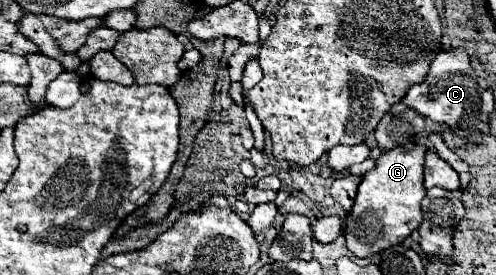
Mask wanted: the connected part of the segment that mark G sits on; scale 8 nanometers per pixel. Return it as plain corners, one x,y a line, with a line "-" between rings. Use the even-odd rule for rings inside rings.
405,144
383,152
377,158
373,170
365,172
355,196
355,204
347,214
347,248
359,256
367,258
389,246
403,242
423,220
421,200
425,196
423,186
423,158
427,148
423,144

